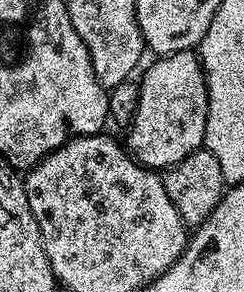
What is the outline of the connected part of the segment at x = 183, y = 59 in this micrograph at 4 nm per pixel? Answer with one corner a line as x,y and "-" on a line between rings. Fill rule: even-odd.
193,51
162,55
152,61
154,63
149,68
146,66
140,72
139,105
133,122
127,127
129,136
123,139
123,143
138,163
161,173
183,161
183,157
202,150
209,98
205,71

